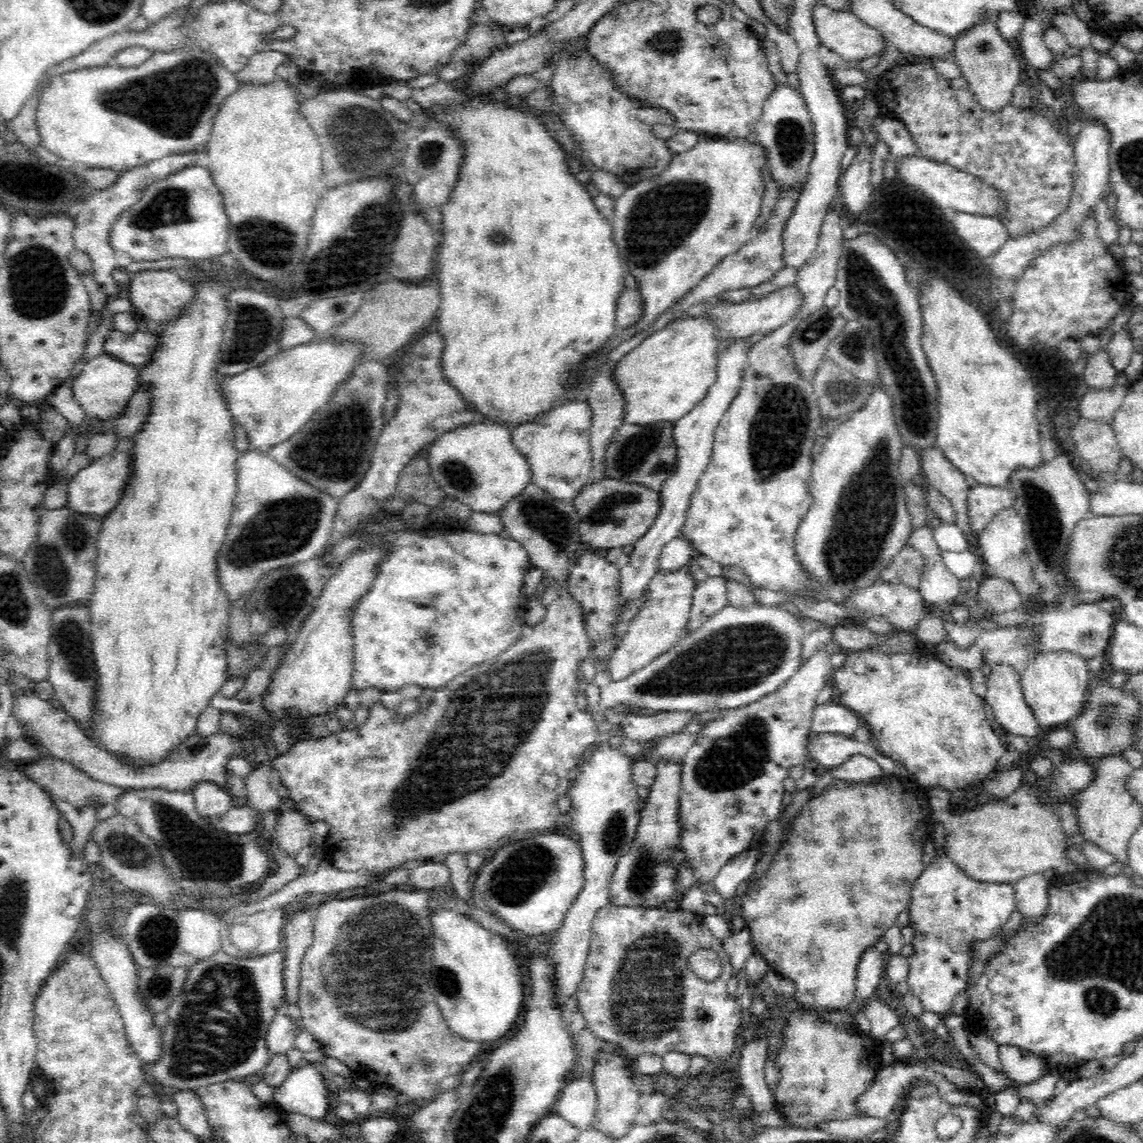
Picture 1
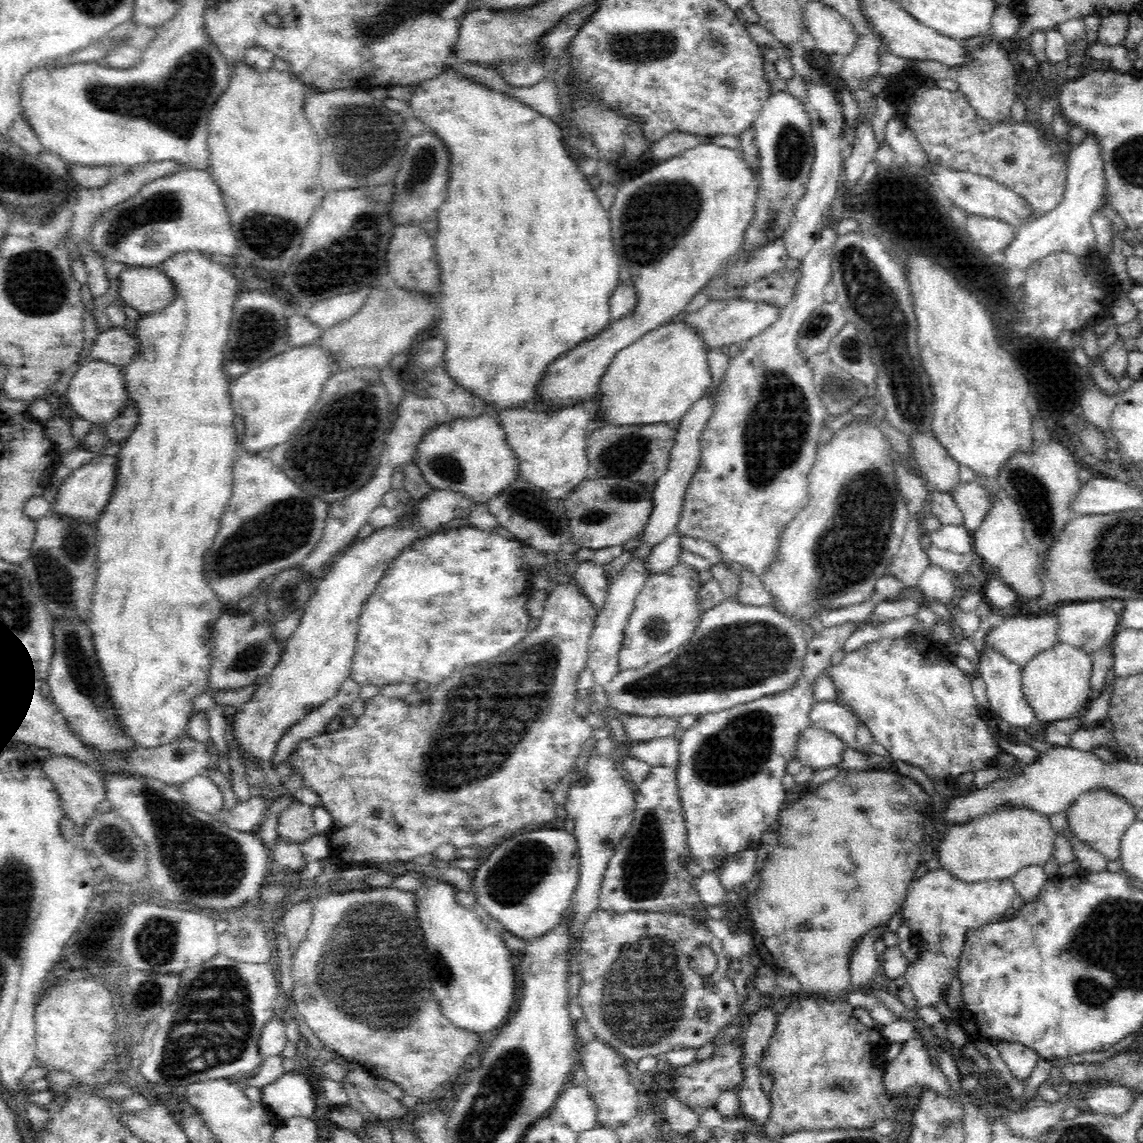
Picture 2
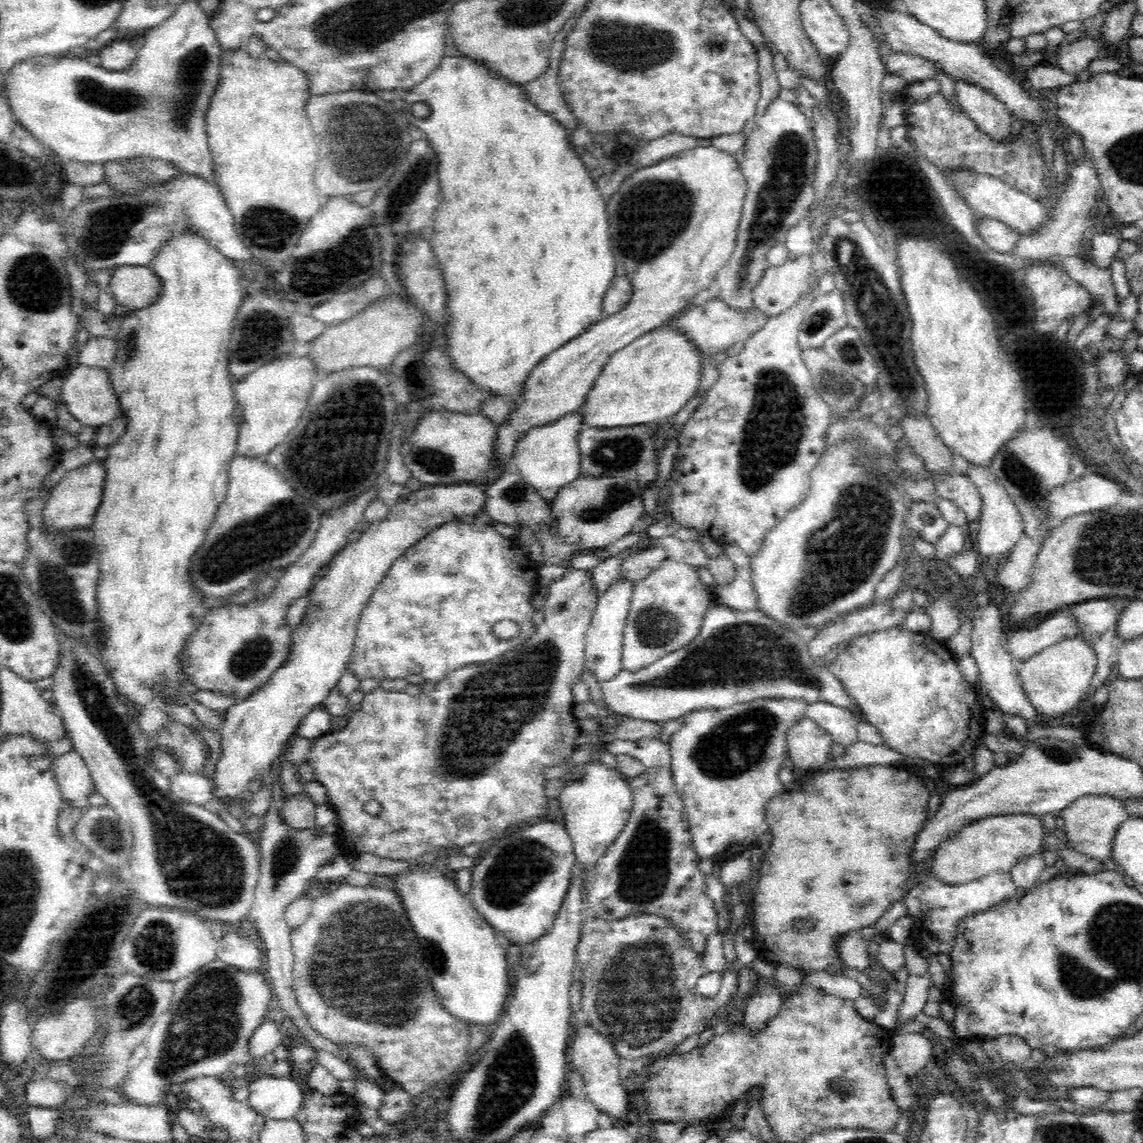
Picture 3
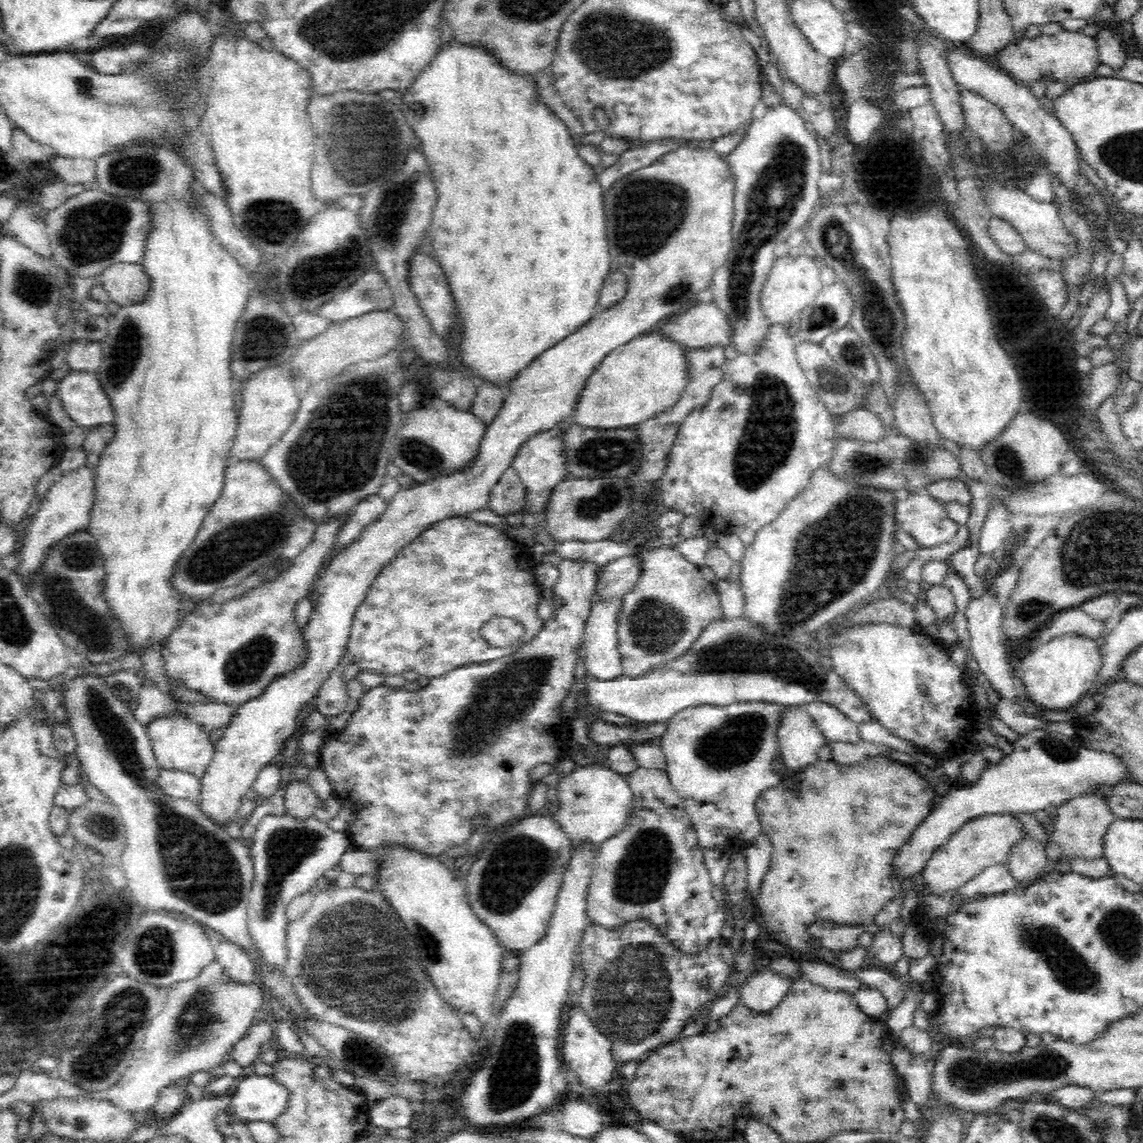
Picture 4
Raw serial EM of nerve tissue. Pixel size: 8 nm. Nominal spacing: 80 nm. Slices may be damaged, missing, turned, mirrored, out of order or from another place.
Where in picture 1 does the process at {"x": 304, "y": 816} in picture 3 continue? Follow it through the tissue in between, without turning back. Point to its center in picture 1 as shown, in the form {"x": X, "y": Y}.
{"x": 293, "y": 832}

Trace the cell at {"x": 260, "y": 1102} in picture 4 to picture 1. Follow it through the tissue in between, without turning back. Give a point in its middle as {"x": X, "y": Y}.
{"x": 305, "y": 1091}

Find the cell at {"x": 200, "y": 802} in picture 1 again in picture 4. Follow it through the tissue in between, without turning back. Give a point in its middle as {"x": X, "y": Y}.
{"x": 175, "y": 784}

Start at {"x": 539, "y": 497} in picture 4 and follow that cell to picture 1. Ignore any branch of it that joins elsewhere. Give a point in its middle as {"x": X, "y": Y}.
{"x": 558, "y": 445}

